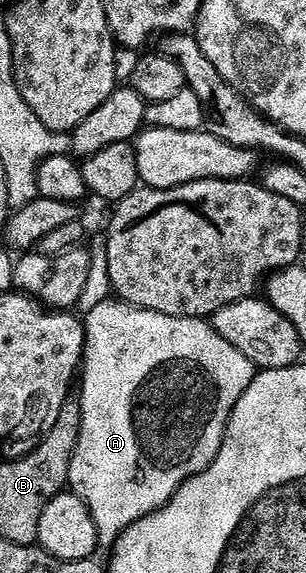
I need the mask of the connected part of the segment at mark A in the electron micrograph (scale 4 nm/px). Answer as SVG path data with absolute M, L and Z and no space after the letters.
M113 299L114 301L102 301L99 305L94 305L90 309L90 314L85 314L84 324L86 327L86 347L88 352L84 357L84 376L80 381L80 389L82 385L82 401L80 400L80 408L82 411L82 427L78 431L78 446L74 449L74 457L70 460L70 480L68 482L69 488L73 492L77 493L83 501L86 502L86 506L90 508L90 513L94 517L95 523L98 525L99 534L103 538L112 537L117 538L119 535L126 533L127 530L133 528L138 521L145 520L146 517L150 517L158 509L164 508L169 501L174 498L174 494L177 493L178 488L189 481L195 473L202 473L206 470L215 459L218 457L218 453L222 450L222 442L226 439L226 431L230 424L230 416L234 413L234 408L238 406L238 400L246 393L246 388L254 382L256 376L256 366L254 362L249 361L247 357L240 351L236 351L236 347L232 347L232 343L228 343L222 336L215 331L213 324L209 320L201 317L173 317L172 315L164 315L163 313L157 313L156 311L148 311L142 309L138 305L129 305L128 302L121 299Z

